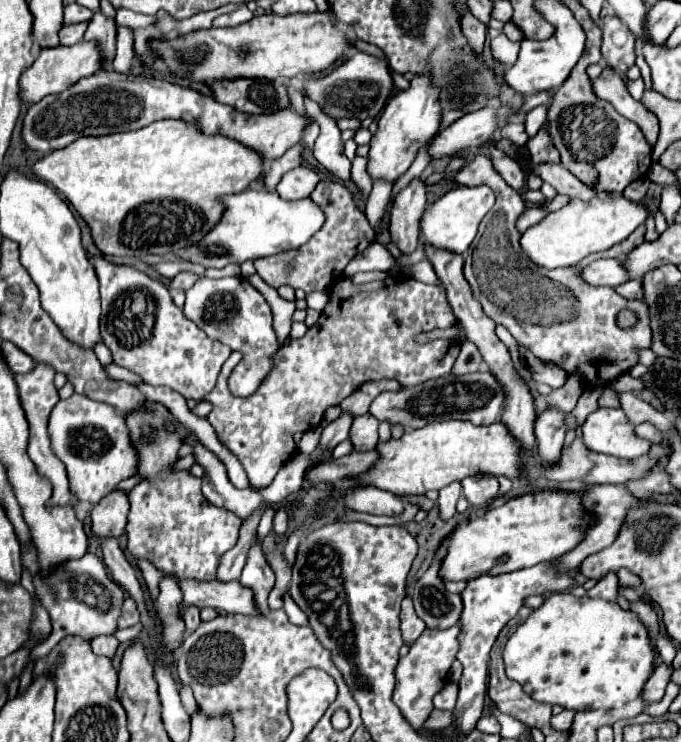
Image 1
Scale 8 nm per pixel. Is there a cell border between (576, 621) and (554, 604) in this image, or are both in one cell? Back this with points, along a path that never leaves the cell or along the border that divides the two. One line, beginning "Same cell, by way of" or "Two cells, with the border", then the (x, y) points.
Same cell, by way of (566, 608)

